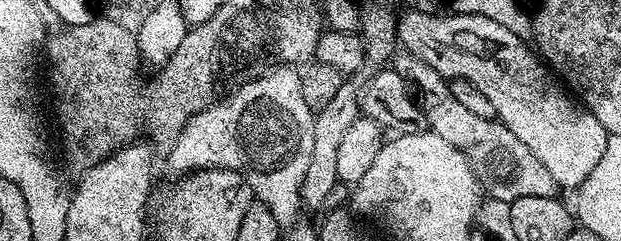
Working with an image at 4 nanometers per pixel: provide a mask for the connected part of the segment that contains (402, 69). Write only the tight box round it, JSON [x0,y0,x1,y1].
[392,51,559,202]

